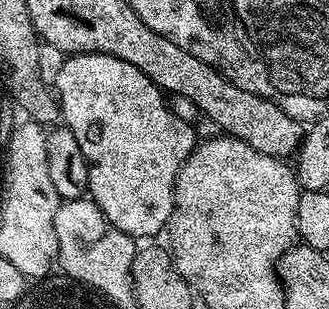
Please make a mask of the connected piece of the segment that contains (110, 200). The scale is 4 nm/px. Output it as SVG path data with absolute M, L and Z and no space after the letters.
M71 55L64 58L61 73L57 73L53 87L57 92L62 122L72 131L74 137L77 137L77 144L79 144L88 165L87 191L90 198L94 199L95 204L103 211L103 216L117 229L121 229L132 237L155 235L162 227L164 230L170 224L171 211L175 207L175 179L197 146L194 131L196 128L190 123L181 121L181 117L177 117L177 113L173 113L163 88L158 87L145 73L141 73L141 69L137 69L137 65L129 65L129 61L121 61L112 55Z

